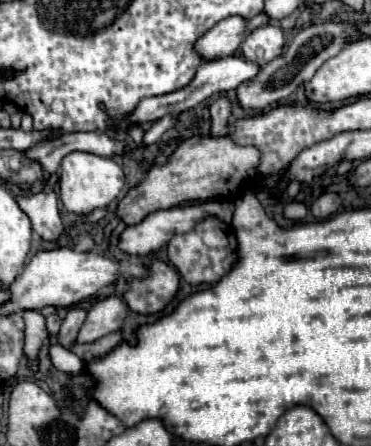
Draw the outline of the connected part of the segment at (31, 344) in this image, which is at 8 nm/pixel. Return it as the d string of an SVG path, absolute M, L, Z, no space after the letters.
M24 311L22 313L24 321L26 321L26 345L24 345L24 353L30 359L30 367L38 369L36 363L36 355L42 347L42 341L48 337L46 325L44 325L44 317L38 311Z

